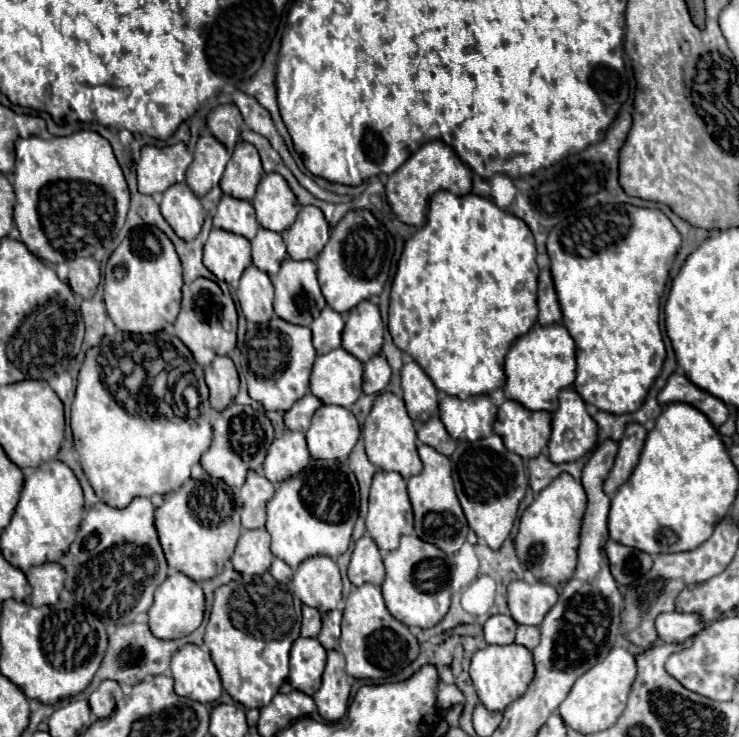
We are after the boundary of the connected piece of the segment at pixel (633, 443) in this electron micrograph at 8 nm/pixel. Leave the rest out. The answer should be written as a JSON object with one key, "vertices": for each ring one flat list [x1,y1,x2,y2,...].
{"vertices":[[630,424,624,430,624,436,620,440,620,450,616,456,616,464,604,482,604,492,608,496,612,496,620,488,620,484,630,476,630,472,638,464,644,440,646,440,646,428,642,424]]}

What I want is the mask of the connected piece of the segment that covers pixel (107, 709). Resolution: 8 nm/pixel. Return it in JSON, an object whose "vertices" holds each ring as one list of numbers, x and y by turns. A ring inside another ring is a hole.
{"vertices":[[104,680,98,690,90,696,90,708,96,714,96,718,108,718,116,706,116,702,122,698,122,688,114,680]]}

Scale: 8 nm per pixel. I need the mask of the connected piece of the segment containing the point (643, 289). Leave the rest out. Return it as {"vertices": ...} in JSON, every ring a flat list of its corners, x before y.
{"vertices":[[604,204,558,222,546,240,550,270,558,302,562,308,562,324,576,342,576,380,574,390,586,404,612,414,636,412,652,382,660,374,666,358,658,314,660,296,664,292,670,264,680,248,680,236,674,224,656,208,634,208,630,204]]}

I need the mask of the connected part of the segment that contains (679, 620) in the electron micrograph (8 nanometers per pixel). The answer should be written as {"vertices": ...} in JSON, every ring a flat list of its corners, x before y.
{"vertices":[[664,612,654,622,658,638,662,642,684,642,690,636,696,636,704,624,694,614,680,614,680,612]]}

